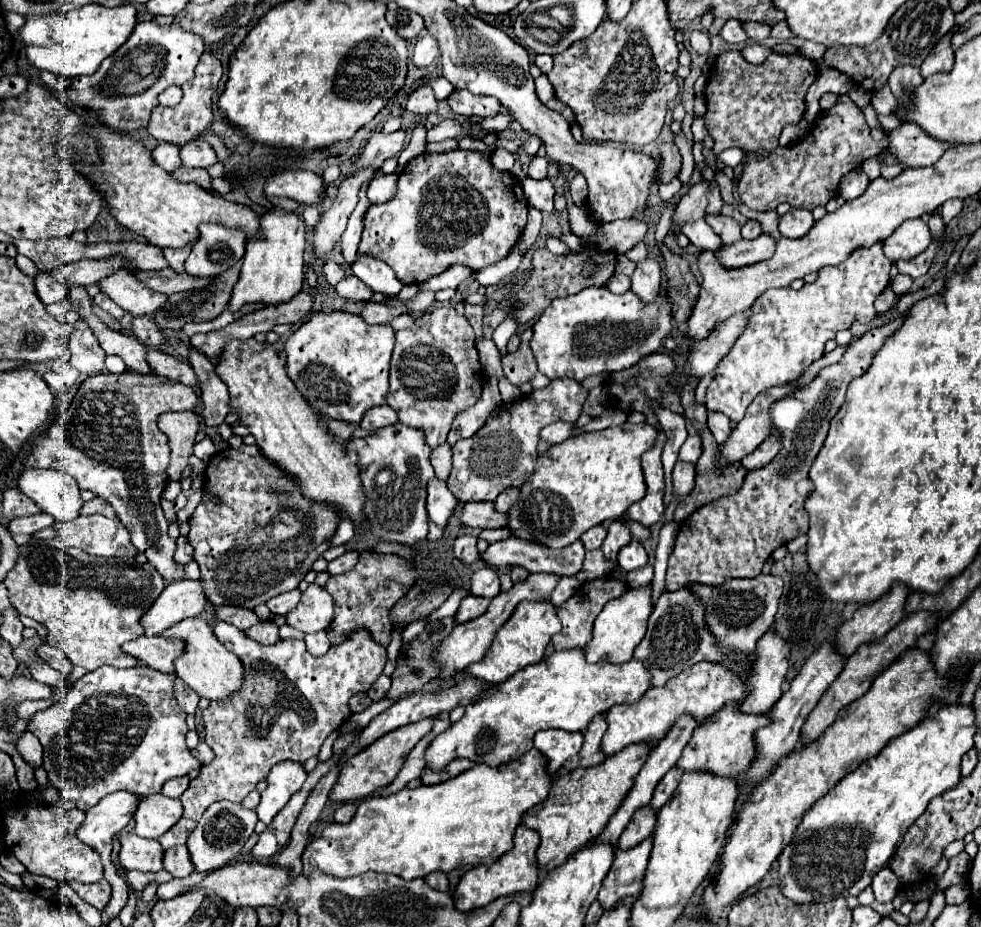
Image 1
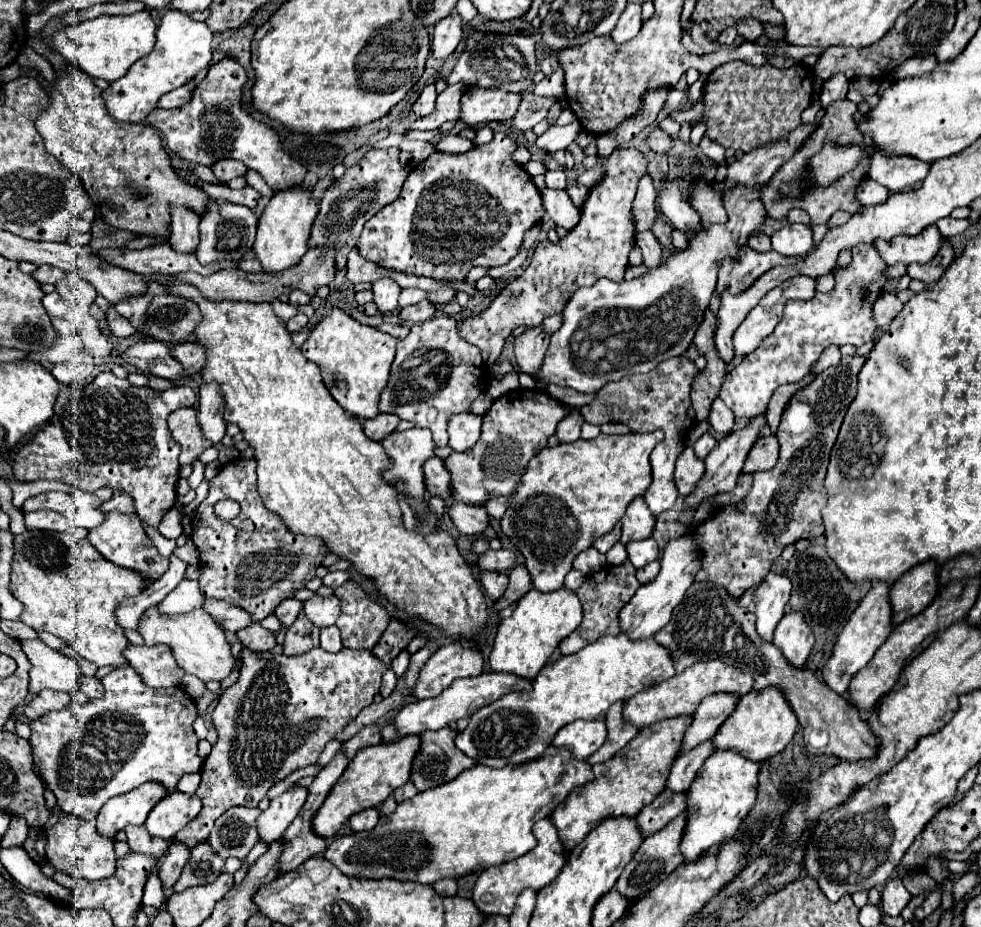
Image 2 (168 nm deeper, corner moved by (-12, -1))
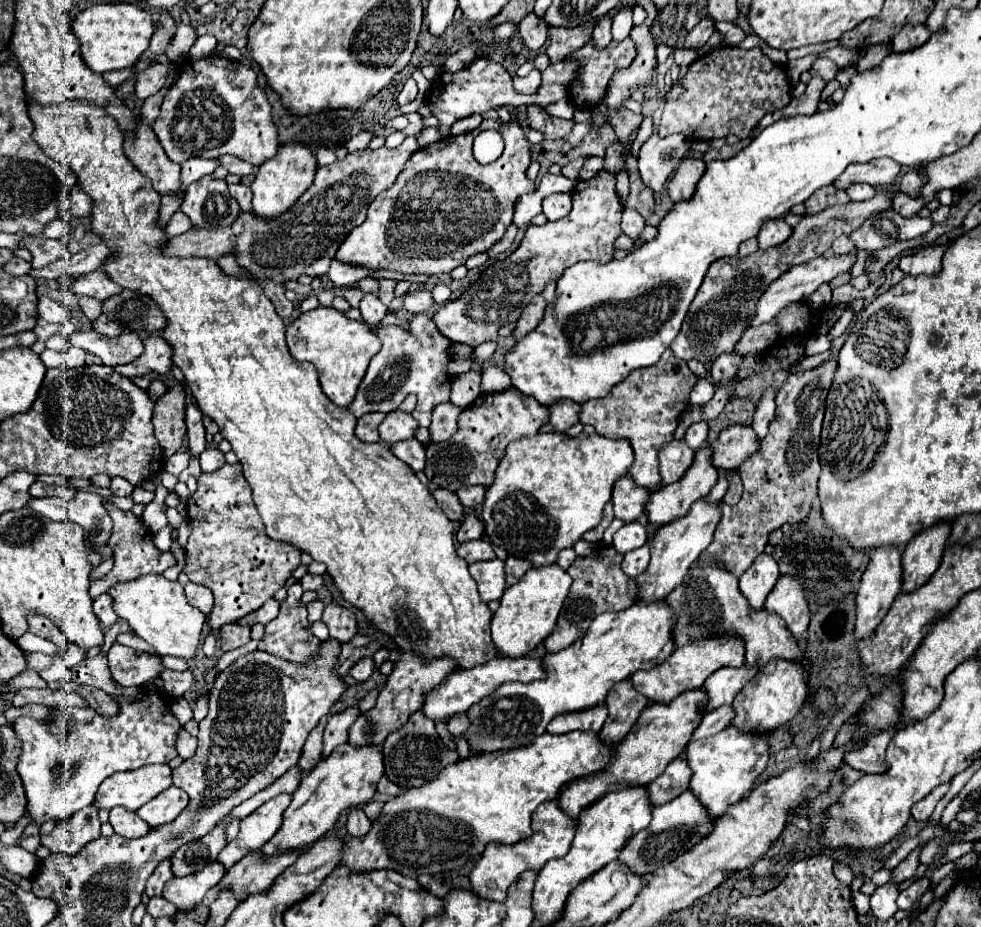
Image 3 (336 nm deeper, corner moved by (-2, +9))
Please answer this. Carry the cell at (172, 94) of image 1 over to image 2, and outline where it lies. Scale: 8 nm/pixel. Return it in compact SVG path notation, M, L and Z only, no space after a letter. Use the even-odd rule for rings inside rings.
M209 67L201 70L196 77L193 78L193 83L186 83L186 85L182 85L180 89L174 89L174 91L170 91L170 93L164 93L162 97L160 97L160 101L158 101L158 107L162 107L162 109L176 109L176 107L180 107L180 105L186 105L188 103L188 97L192 97L192 89L195 89L199 83L204 79L208 72Z

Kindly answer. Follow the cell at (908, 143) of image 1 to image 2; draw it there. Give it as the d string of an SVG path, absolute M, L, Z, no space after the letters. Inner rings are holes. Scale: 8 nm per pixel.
M876 153L870 159L868 179L884 185L890 193L898 193L922 181L928 169L930 165L924 165L914 157L884 157L882 153Z

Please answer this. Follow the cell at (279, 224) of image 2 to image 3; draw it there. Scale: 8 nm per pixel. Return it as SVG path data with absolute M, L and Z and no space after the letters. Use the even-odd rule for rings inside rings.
M288 143L280 147L278 155L274 159L268 159L266 163L260 165L252 187L254 199L252 199L252 213L258 215L260 219L274 219L278 215L284 215L302 195L304 191L312 185L314 173L316 173L316 157L310 153L308 147L300 143Z

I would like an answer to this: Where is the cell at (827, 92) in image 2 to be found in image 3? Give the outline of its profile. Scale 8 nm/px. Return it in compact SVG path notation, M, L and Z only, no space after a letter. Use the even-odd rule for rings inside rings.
M816 59L814 65L810 67L810 75L812 77L820 77L824 81L832 81L838 73L838 65L830 59Z

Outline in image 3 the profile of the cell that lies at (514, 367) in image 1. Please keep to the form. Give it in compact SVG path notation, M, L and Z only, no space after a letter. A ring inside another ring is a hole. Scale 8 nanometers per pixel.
M536 295L528 305L526 309L522 311L518 323L516 323L516 329L512 331L512 337L514 341L522 339L524 335L528 335L530 331L534 331L538 327L538 323L544 319L544 311L546 311L546 301L542 299L542 295Z

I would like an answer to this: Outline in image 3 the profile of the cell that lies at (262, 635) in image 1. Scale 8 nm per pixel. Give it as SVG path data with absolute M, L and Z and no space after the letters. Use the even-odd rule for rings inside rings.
M228 623L220 629L220 649L222 651L232 651L244 643L250 641L250 627L238 625L238 623Z

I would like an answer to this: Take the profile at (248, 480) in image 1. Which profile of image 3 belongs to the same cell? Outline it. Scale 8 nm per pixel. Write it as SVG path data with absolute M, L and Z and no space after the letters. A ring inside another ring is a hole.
M226 463L224 467L198 477L198 489L188 499L188 523L192 535L184 549L184 573L190 581L212 589L214 609L208 615L212 629L236 623L262 607L262 603L270 599L300 565L302 551L298 551L298 547L278 543L266 535L240 463Z

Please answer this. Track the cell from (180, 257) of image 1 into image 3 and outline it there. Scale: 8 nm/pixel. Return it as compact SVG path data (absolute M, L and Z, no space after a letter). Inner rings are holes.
M138 123L134 135L126 135L124 151L136 169L152 181L154 191L160 195L172 195L180 191L180 165L164 153L154 131L150 131L144 123Z

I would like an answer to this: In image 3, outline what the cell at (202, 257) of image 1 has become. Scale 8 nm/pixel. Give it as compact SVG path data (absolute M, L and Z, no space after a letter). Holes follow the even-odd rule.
M210 175L194 181L186 189L186 199L182 201L180 211L190 217L194 229L226 227L240 215L238 201L230 197L226 181Z

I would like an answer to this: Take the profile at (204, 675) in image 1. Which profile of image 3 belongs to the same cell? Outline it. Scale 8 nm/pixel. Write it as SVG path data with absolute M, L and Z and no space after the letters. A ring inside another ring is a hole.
M142 575L140 579L112 587L108 593L114 597L116 615L126 619L132 631L152 645L162 657L172 655L186 661L196 659L206 615L188 603L184 587L178 581L168 581L162 575Z

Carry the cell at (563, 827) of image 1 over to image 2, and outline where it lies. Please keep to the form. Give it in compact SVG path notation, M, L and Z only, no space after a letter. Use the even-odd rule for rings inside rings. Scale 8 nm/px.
M616 701L616 705L608 709L606 713L608 741L600 747L600 751L596 751L592 757L586 759L590 765L594 765L592 769L596 781L576 787L550 815L568 851L574 849L578 843L582 843L584 837L604 819L618 815L634 817L640 813L644 805L652 803L652 799L664 791L668 773L672 769L672 761L678 757L682 747L682 737L688 729L688 723L692 721L692 717L676 717L676 719L660 721L650 727L642 727L638 733L638 727L622 717L622 709L624 709L624 701Z

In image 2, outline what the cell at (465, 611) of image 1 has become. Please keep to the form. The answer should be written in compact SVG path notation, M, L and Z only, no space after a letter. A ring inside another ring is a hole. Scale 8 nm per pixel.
M516 565L512 571L510 571L510 585L504 593L504 597L500 601L494 603L494 609L496 611L502 611L504 607L512 605L512 603L518 603L518 599L522 595L526 595L528 591L532 589L532 579L530 579L530 573L524 565Z

